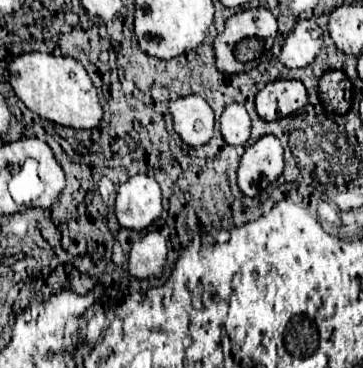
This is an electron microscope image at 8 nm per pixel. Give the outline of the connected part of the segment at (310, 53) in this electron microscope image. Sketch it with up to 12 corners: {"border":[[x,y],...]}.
{"border":[[299,21],[287,35],[279,61],[307,67],[323,47],[323,29]]}

